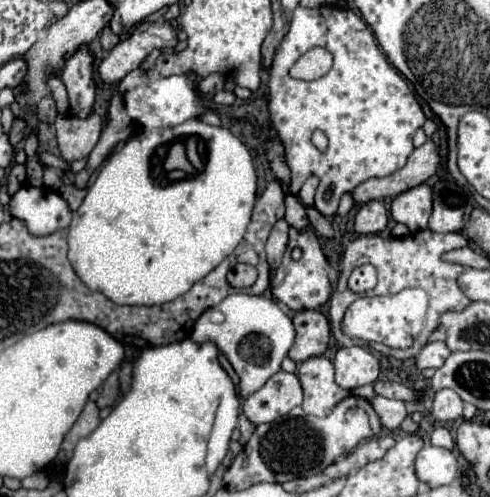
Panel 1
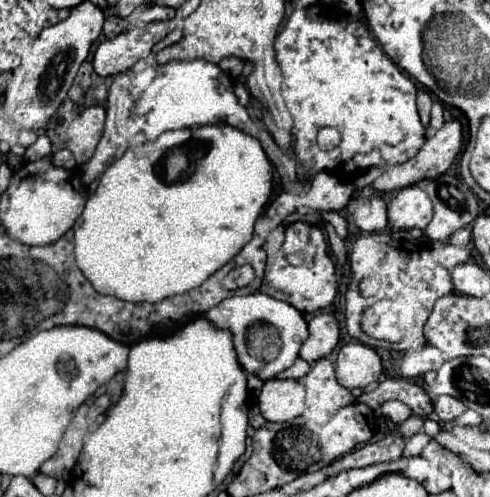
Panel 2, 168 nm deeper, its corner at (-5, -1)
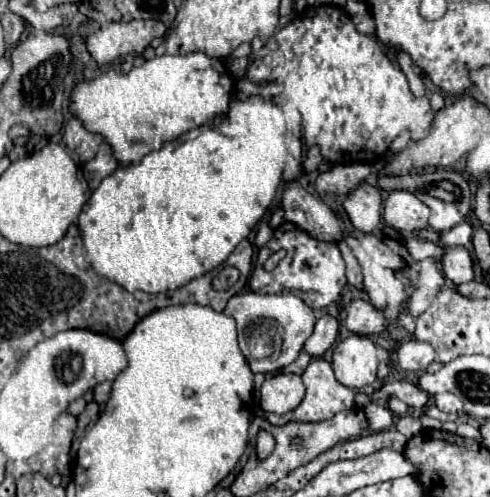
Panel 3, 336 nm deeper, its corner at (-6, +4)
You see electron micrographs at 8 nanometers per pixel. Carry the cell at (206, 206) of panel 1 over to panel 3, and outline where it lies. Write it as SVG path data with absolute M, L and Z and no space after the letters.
M251 95L245 101L231 101L229 103L229 111L225 115L225 119L219 124L204 124L187 135L197 135L195 139L187 139L185 143L181 143L177 147L177 141L171 141L167 145L163 145L163 149L149 153L141 159L141 163L131 165L131 167L119 167L113 175L105 177L101 181L101 185L93 191L91 199L85 203L81 215L79 215L79 229L83 235L83 247L85 247L85 259L93 265L93 269L97 273L101 273L103 277L119 283L121 287L125 287L127 291L147 291L147 293L161 293L161 291L169 291L169 289L179 289L183 285L187 285L191 279L205 275L207 271L211 271L213 267L221 265L229 253L243 241L249 237L249 233L255 229L267 211L267 207L271 205L273 197L276 196L278 187L281 185L281 173L283 173L283 163L285 163L285 155L287 155L287 147L285 147L285 119L283 119L283 111L281 107L277 107L269 97L263 95Z

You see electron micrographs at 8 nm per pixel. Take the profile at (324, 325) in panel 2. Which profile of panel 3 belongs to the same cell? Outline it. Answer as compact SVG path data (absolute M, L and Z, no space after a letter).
M323 315L317 323L315 323L315 331L313 335L305 341L305 351L311 357L321 357L337 339L339 333L339 323L335 317L331 315Z

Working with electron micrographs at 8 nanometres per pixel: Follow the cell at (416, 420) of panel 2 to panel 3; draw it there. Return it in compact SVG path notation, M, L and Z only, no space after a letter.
M405 415L405 417L399 417L399 419L395 421L395 429L397 429L399 433L403 433L407 439L411 439L415 433L421 431L421 423L419 423L413 415Z

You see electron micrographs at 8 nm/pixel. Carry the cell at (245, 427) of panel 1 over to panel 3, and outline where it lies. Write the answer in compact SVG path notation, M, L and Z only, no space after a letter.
M319 357L317 359L311 359L311 363L307 365L307 369L303 371L301 377L303 377L303 385L305 385L307 393L305 393L305 397L303 397L303 401L301 401L301 405L297 409L285 413L283 417L277 417L273 413L265 413L261 409L257 411L257 415L263 415L271 423L279 425L279 423L287 423L287 421L327 421L327 419L335 417L337 413L355 407L355 393L353 393L353 389L347 389L345 385L341 385L335 379L331 363L327 363L325 359L319 359Z

